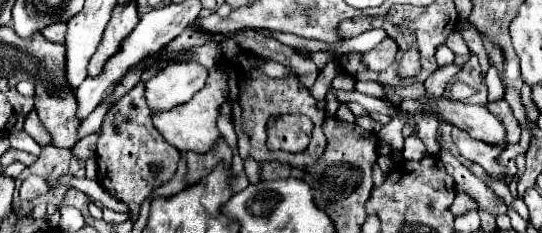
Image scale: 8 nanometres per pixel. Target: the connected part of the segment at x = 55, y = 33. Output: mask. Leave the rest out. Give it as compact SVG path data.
M56 23L56 25L48 25L42 29L42 35L52 41L52 43L64 43L64 35L66 35L66 23Z

